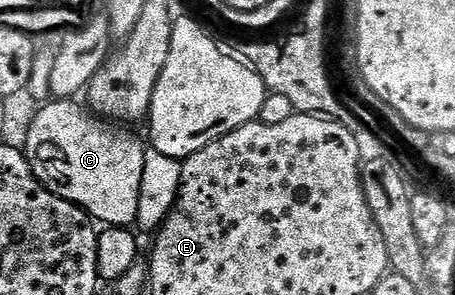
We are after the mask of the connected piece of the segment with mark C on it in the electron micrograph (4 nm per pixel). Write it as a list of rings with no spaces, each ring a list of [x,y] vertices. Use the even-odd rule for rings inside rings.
[[[52,99],[47,103],[41,104],[40,109],[32,117],[32,122],[28,125],[28,134],[24,137],[24,145],[22,144],[22,152],[27,157],[30,167],[34,171],[34,175],[45,185],[54,195],[58,195],[62,199],[66,199],[70,203],[74,203],[79,209],[85,209],[88,216],[97,222],[103,223],[108,227],[132,227],[136,225],[136,216],[138,215],[138,191],[142,191],[142,167],[146,167],[146,145],[139,141],[132,133],[127,133],[127,128],[121,127],[119,124],[113,123],[91,111],[89,111],[81,102],[76,99]]]

